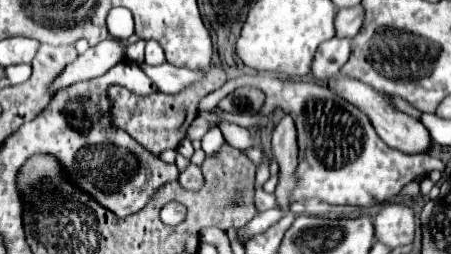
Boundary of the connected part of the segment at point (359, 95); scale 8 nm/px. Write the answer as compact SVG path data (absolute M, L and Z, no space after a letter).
M338 75L338 77L336 77L336 83L334 83L334 89L336 89L346 101L350 101L352 105L356 105L360 111L364 111L364 113L370 117L370 121L372 121L376 133L378 133L378 135L382 137L382 141L388 143L390 147L400 149L400 151L410 153L410 155L430 151L430 147L432 147L432 137L430 137L428 129L426 129L418 119L414 119L414 117L410 117L410 115L398 111L382 93L378 93L378 91L372 89L370 85L364 85L364 83L360 83L360 81L356 81L356 79Z

